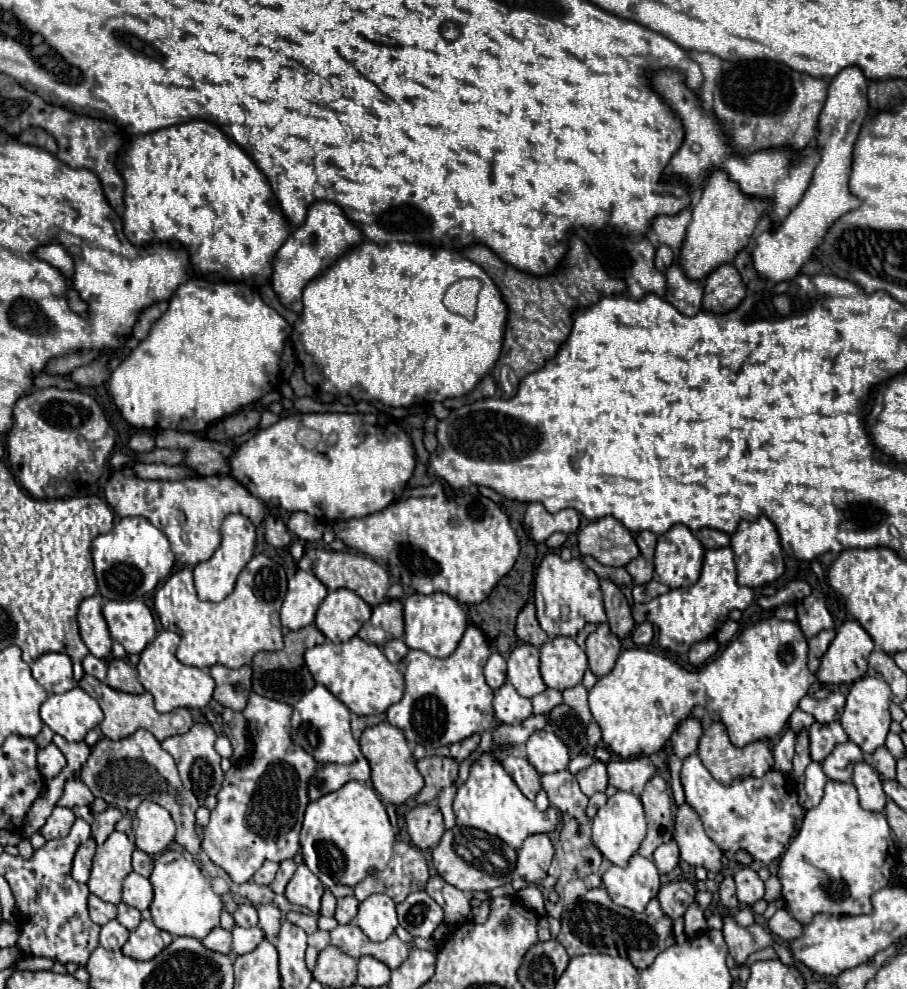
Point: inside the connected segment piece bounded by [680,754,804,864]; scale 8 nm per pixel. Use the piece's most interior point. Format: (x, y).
(758, 815)

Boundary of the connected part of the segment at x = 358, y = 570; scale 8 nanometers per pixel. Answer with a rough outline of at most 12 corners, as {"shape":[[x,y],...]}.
{"shape":[[310,548],[298,566],[328,590],[348,588],[370,606],[386,598],[388,572],[347,550]]}

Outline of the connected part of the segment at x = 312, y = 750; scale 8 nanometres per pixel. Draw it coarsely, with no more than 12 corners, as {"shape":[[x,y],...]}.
{"shape":[[316,684],[292,714],[292,738],[316,762],[362,756],[350,710]]}

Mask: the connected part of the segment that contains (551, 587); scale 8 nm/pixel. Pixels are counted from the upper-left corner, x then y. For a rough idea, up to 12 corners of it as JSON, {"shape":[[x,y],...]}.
{"shape":[[548,554],[534,604],[550,638],[606,622],[600,580]]}

